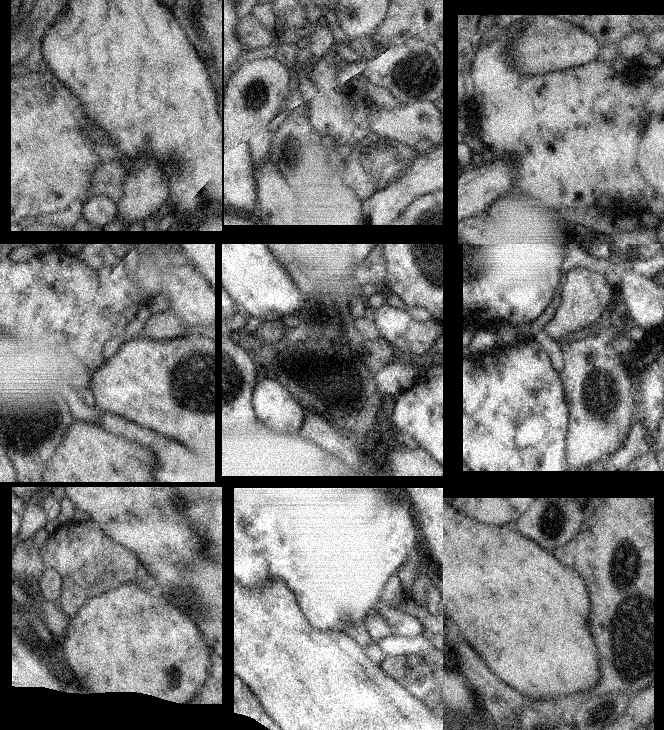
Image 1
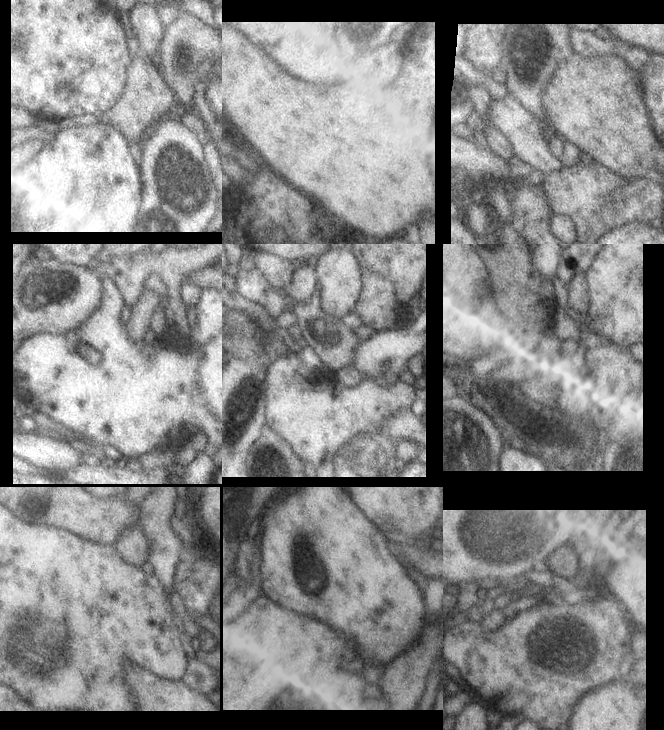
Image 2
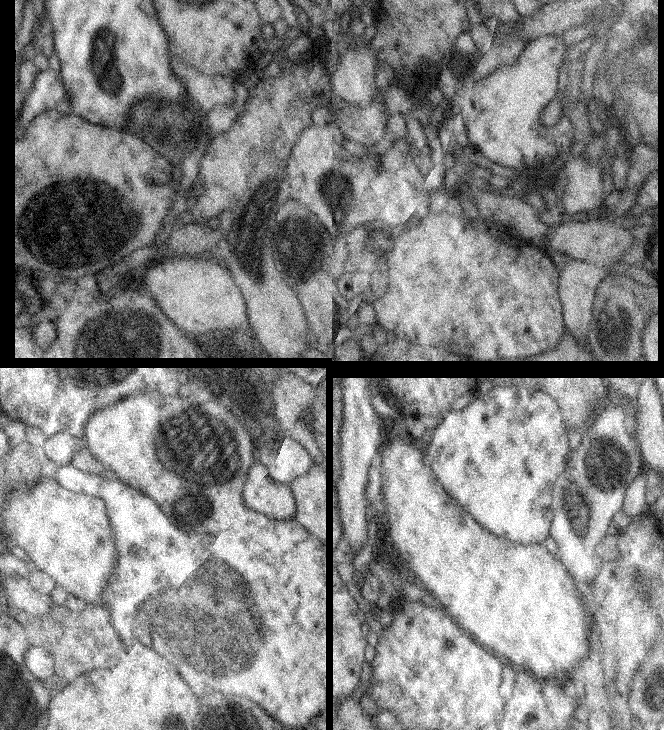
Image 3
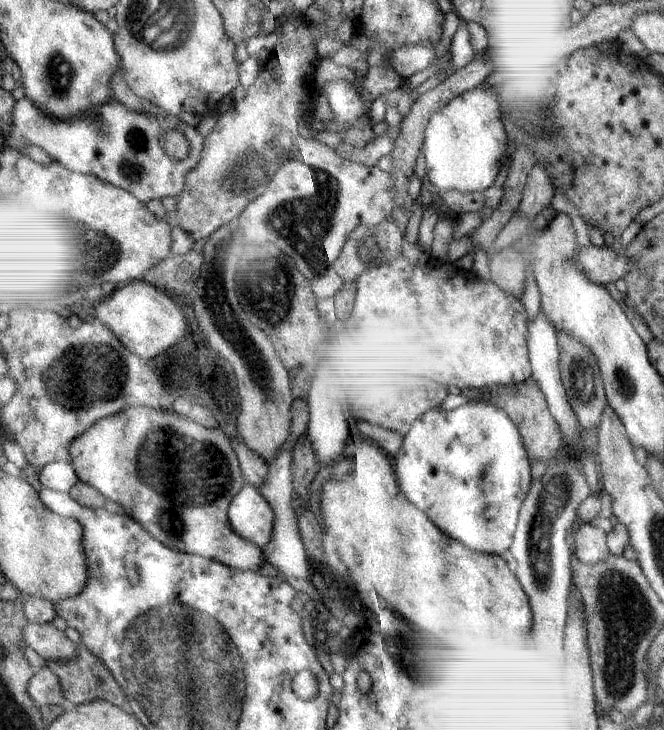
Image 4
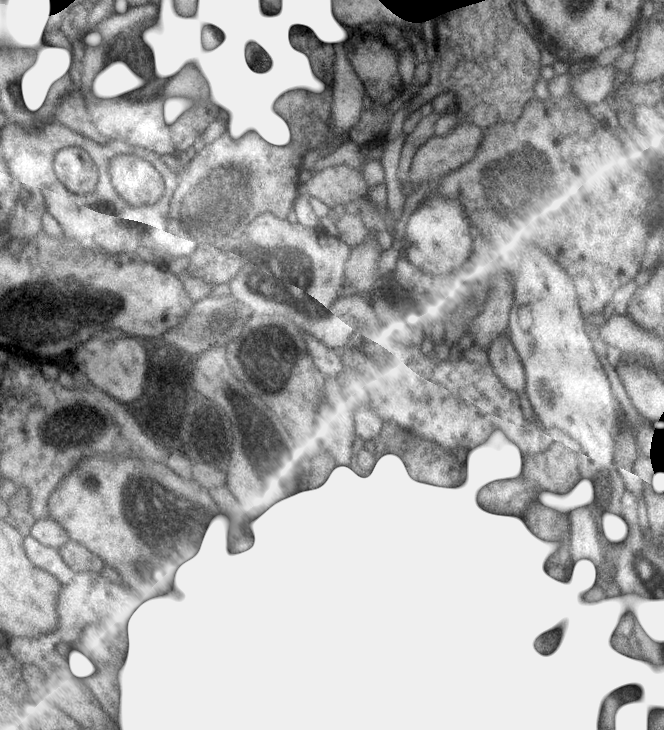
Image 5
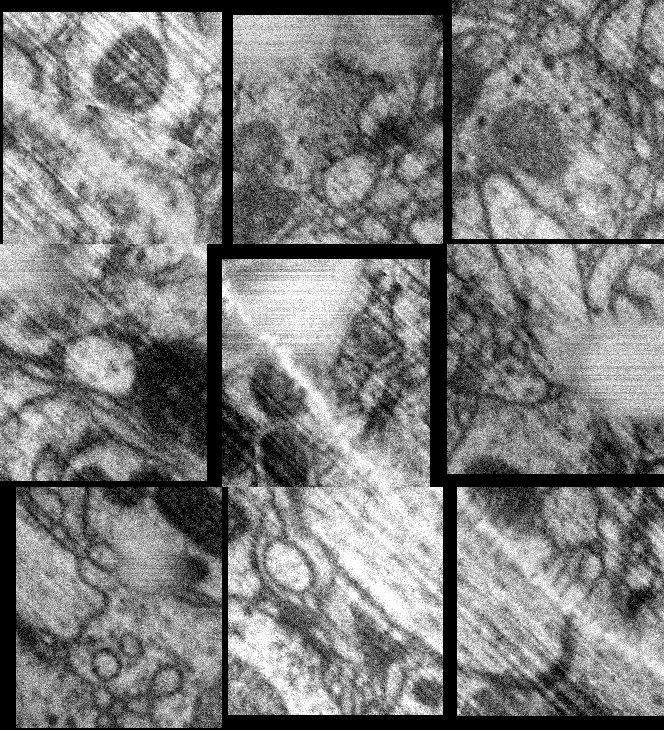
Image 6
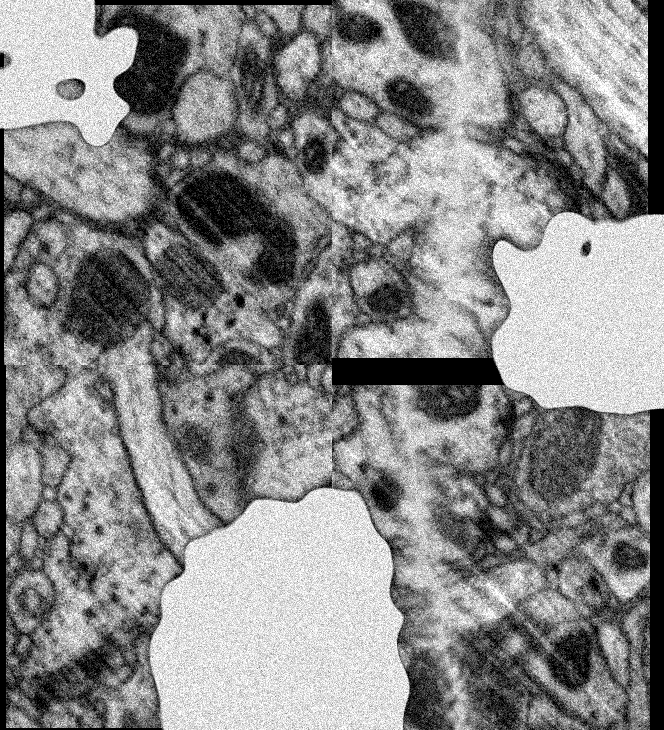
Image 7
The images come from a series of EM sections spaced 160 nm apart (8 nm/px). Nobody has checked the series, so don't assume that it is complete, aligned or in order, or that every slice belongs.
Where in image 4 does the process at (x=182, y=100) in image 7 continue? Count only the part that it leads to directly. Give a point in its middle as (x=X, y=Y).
(x=541, y=435)

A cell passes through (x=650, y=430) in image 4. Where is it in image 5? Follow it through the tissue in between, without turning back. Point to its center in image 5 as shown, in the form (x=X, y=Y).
(x=567, y=389)

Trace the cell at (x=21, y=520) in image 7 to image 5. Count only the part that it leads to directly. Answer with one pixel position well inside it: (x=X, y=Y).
(x=340, y=185)

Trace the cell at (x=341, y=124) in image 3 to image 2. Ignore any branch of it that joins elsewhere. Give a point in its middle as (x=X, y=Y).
(x=333, y=343)

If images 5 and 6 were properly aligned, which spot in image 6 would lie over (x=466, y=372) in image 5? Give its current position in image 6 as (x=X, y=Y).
(x=494, y=350)

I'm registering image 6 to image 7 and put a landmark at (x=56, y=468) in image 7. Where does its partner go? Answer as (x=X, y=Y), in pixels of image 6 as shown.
(x=392, y=186)

